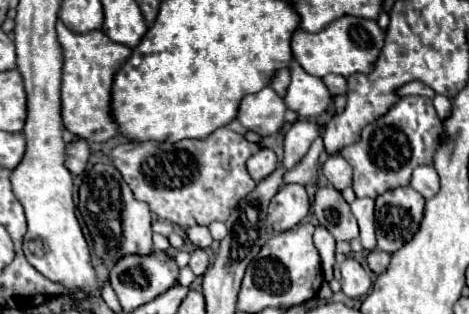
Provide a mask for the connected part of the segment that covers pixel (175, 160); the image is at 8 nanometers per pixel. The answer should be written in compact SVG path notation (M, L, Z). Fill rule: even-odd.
M228 127L216 129L202 139L184 139L178 143L124 143L110 151L112 165L122 173L138 201L146 201L150 209L182 229L226 221L234 207L254 191L256 183L246 171L246 161L262 149Z

